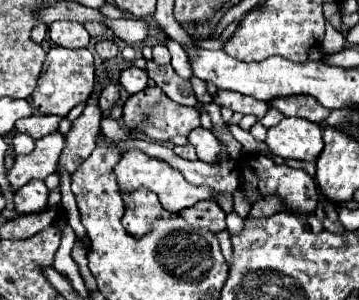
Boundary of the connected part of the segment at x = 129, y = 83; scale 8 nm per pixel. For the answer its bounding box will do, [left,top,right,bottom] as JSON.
[119,67,147,93]

